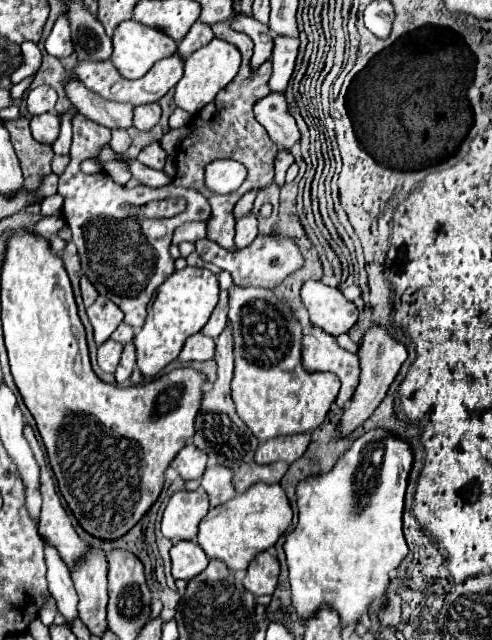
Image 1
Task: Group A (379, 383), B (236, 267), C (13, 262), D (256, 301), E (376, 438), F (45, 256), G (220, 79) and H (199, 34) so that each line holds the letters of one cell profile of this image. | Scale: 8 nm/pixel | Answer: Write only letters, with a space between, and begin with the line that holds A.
A
B
C F
D
E
G
H

